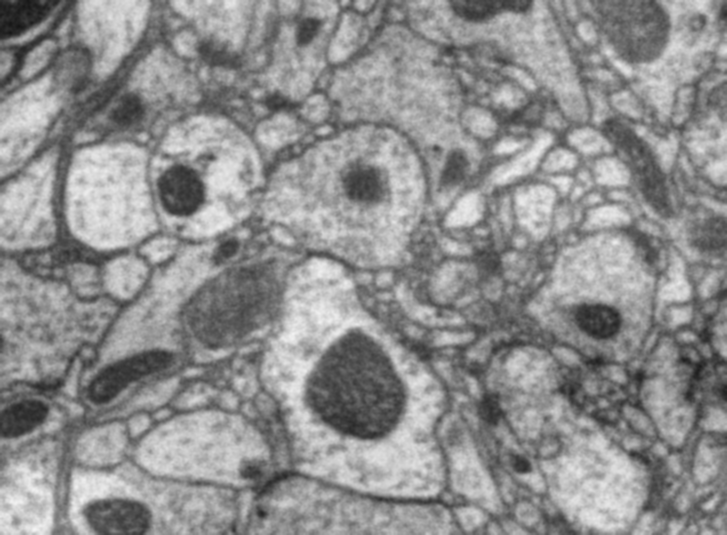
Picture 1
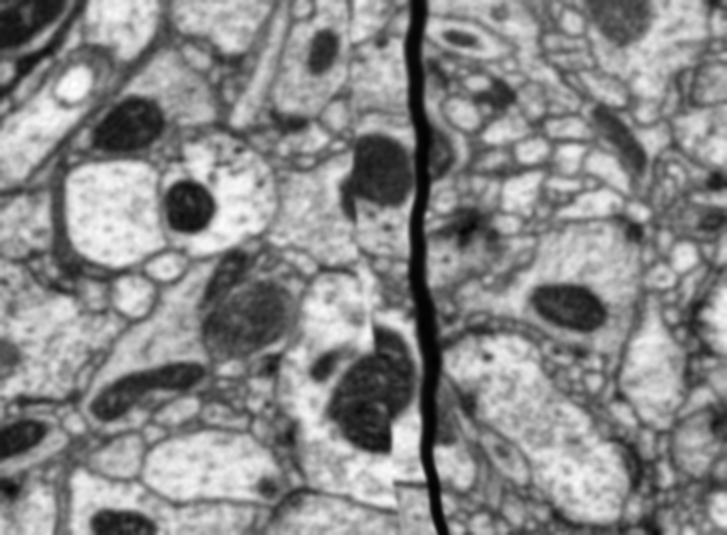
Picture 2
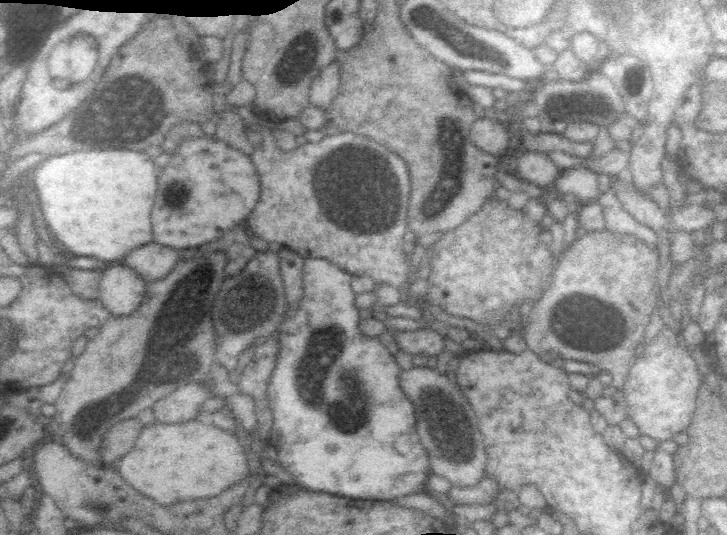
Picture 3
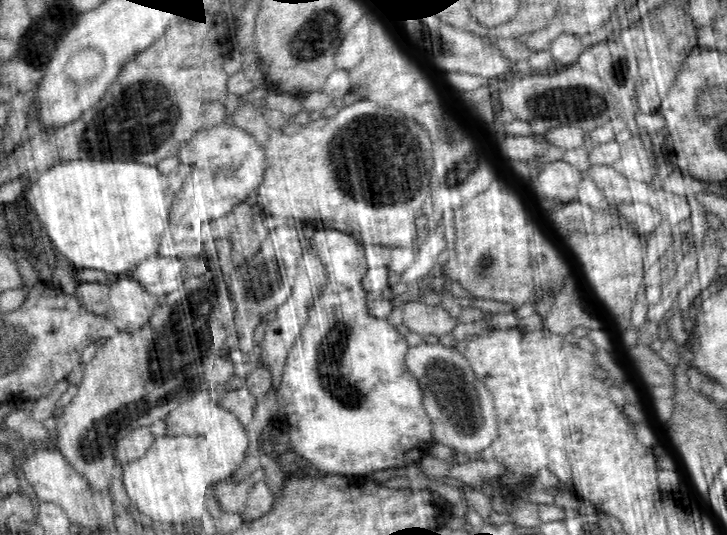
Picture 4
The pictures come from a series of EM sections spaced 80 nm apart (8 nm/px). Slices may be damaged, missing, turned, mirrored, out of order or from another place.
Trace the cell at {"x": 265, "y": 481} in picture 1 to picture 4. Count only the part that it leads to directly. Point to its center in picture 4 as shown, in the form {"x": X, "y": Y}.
{"x": 180, "y": 480}

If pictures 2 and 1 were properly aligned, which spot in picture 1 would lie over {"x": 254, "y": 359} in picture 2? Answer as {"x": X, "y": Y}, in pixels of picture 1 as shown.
{"x": 241, "y": 345}

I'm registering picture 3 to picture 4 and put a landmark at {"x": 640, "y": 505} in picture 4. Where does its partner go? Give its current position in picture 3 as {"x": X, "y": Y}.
{"x": 625, "y": 531}

